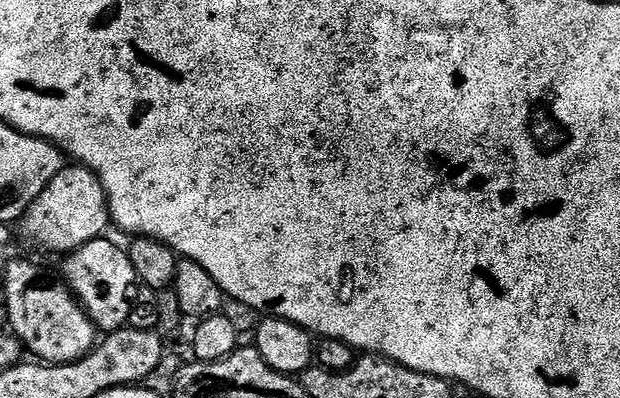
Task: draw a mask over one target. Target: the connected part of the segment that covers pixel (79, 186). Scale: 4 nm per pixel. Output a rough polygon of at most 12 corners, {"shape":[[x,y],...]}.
{"shape":[[64,166],[21,217],[47,252],[76,252],[111,224],[101,182]]}

